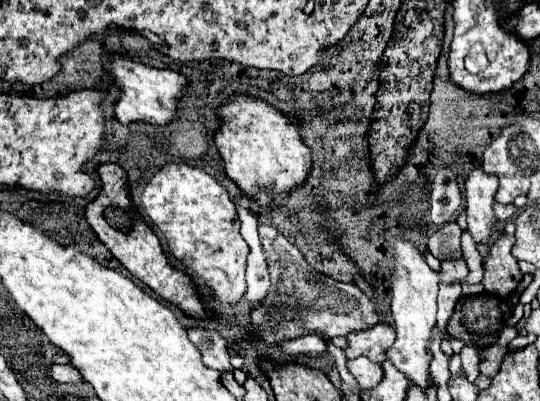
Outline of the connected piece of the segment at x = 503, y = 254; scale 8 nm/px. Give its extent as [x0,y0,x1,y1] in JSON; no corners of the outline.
[483,234,523,298]

